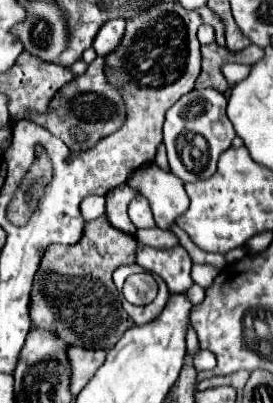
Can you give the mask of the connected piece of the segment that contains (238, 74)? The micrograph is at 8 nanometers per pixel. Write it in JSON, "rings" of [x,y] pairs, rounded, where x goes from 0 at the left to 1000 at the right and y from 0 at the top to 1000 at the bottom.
{"rings":[[[839,154],[839,159],[817,164],[817,189],[832,194],[832,203],[839,203],[846,213],[853,213],[868,199],[890,199],[905,184],[912,184],[912,164],[853,159],[853,154]]]}

